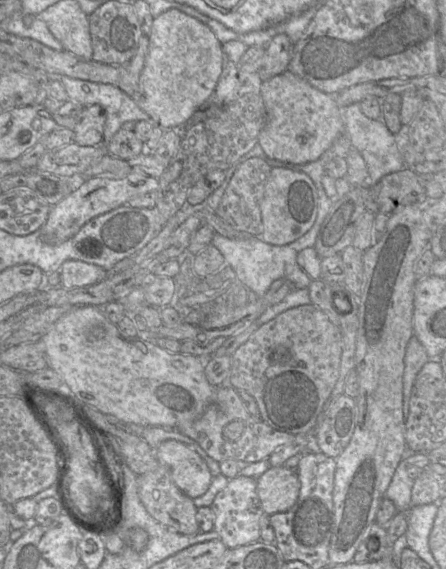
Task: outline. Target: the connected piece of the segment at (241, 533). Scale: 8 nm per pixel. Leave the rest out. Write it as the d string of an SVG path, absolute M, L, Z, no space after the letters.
M238 474L229 479L223 490L217 493L210 508L215 514L214 531L228 548L233 549L260 541L260 518L265 514L257 494L256 480Z

